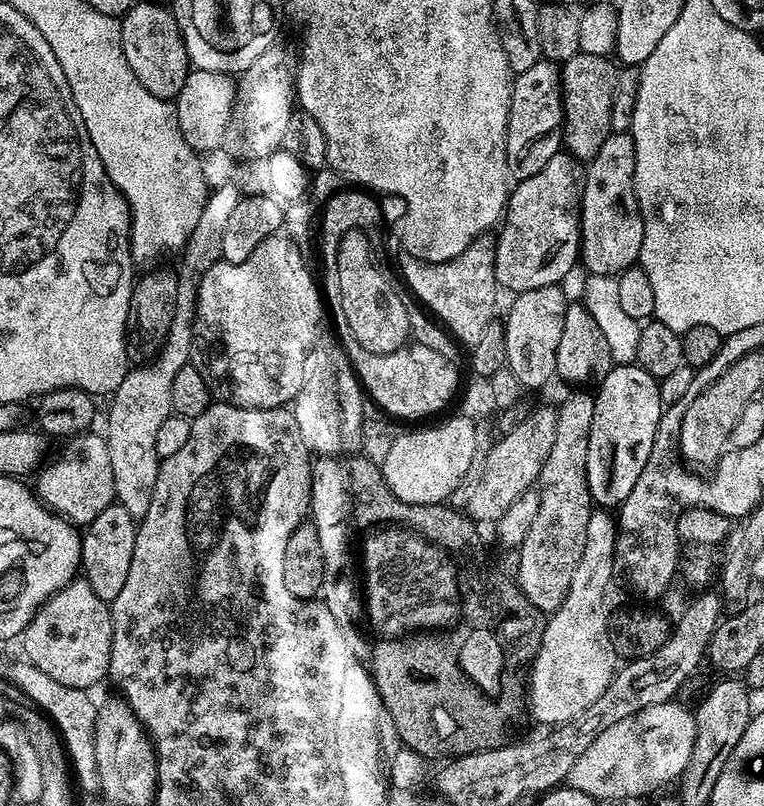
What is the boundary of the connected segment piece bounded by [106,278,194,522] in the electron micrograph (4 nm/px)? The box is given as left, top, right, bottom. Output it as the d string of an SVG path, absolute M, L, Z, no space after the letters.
M181 279L177 286L176 313L174 314L173 326L169 330L168 339L159 349L158 357L153 364L145 368L129 367L122 386L112 393L110 403L112 409L108 412L108 453L110 454L110 470L114 474L114 490L116 491L115 503L120 504L130 514L132 519L139 522L143 520L146 510L150 510L150 498L154 498L154 486L158 482L160 462L162 457L156 452L158 442L158 430L162 430L162 422L166 422L168 416L173 415L172 407L172 383L175 375L189 363L188 351L192 348L194 330L188 326L188 290L193 286L191 279Z

